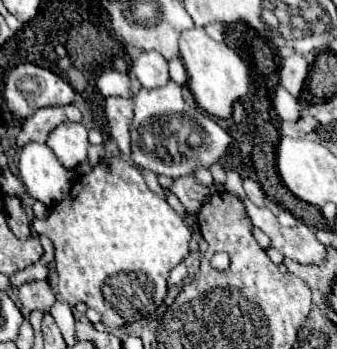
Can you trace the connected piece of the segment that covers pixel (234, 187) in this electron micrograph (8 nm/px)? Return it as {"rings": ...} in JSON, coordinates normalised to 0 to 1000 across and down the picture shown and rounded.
{"rings":[[[674,487],[668,544],[674,544],[674,550],[685,550],[685,556],[703,556],[709,567],[727,567],[727,544],[721,544],[721,510],[715,510],[709,487]]]}

